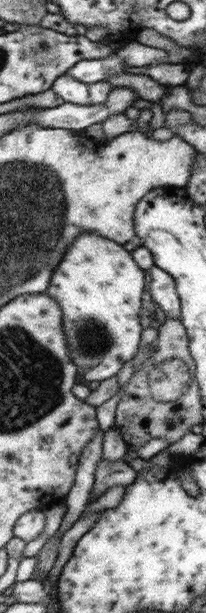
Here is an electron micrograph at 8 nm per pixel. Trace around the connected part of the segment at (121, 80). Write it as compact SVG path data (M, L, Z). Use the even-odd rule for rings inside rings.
M120 73L118 75L108 76L107 81L114 87L129 87L140 98L149 100L152 103L160 102L164 96L170 94L170 86L160 84L148 75Z

